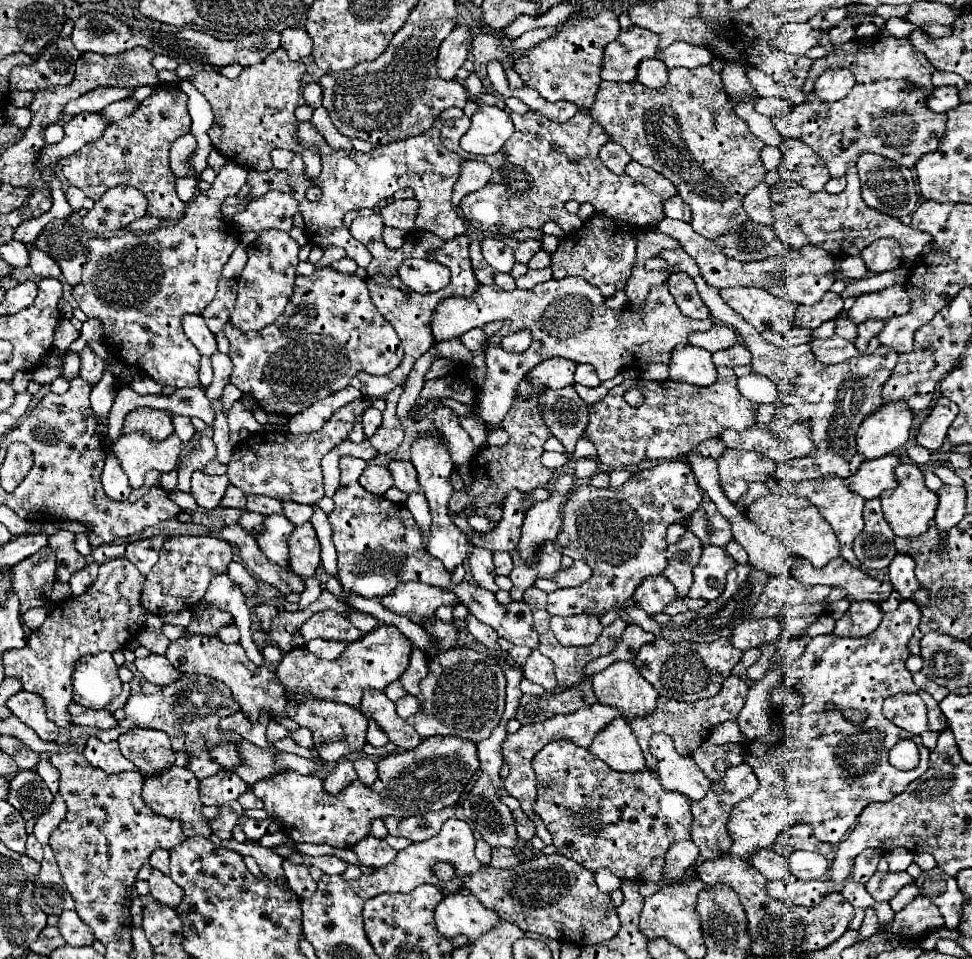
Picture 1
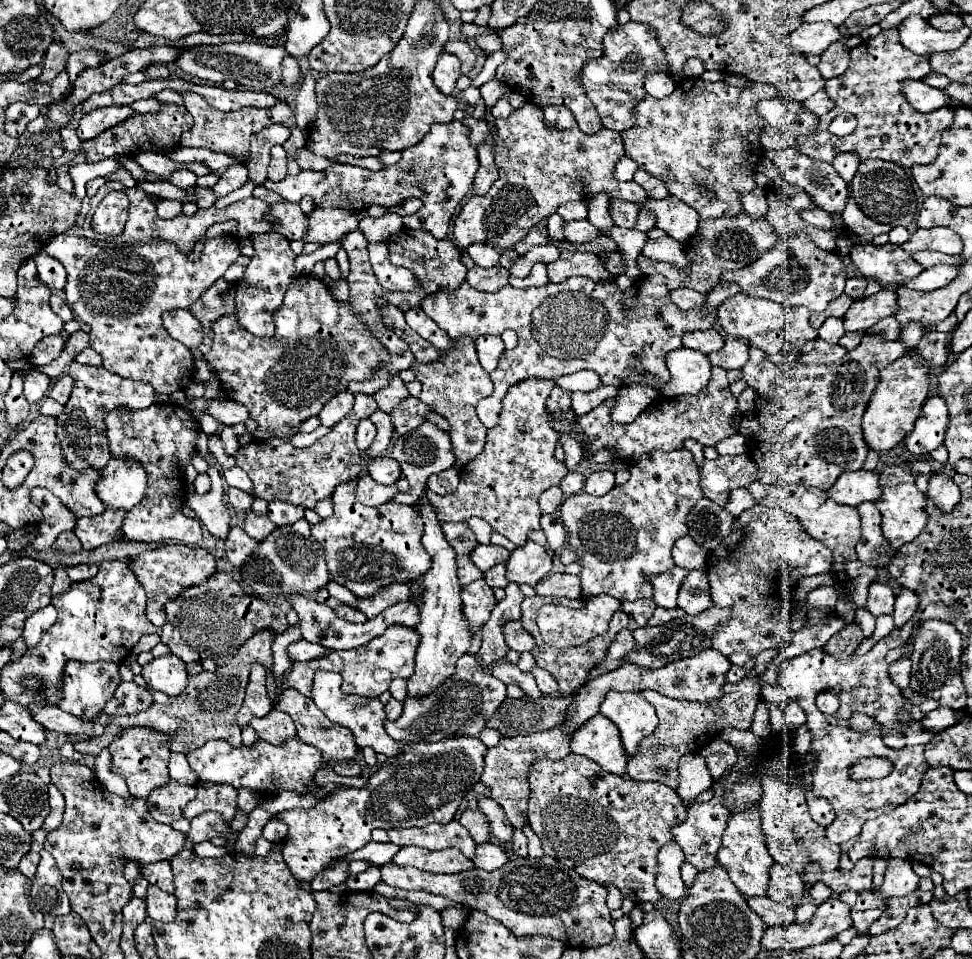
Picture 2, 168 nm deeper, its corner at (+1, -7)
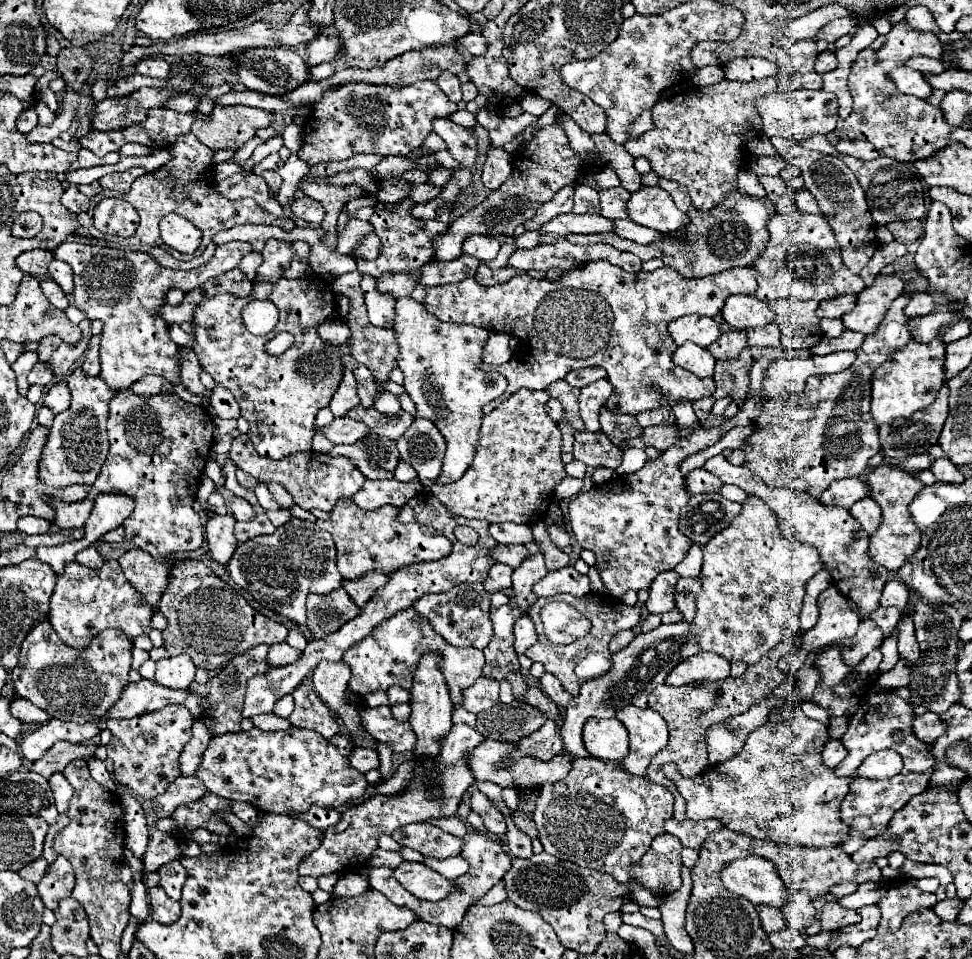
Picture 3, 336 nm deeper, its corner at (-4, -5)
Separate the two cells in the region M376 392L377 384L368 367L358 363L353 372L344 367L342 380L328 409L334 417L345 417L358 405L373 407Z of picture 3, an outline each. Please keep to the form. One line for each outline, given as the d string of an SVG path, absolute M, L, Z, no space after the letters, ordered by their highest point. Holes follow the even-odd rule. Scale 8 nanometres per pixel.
M358 363L356 370L353 371L353 375L360 399L360 405L364 407L373 407L373 396L377 392L377 384L372 372L370 372L369 368L364 366L364 364Z
M344 367L342 380L328 409L331 414L334 414L334 417L345 417L348 411L353 410L358 405L360 405L360 399L353 372Z

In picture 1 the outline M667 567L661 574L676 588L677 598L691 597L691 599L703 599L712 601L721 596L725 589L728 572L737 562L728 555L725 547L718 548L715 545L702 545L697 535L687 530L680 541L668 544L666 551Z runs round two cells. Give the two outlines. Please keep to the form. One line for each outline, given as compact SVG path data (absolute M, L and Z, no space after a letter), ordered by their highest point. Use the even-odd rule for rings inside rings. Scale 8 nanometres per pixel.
M687 530L680 541L668 544L667 567L661 574L676 588L677 598L688 596L693 583L693 569L698 565L703 545L697 535Z
M704 545L698 565L693 569L693 583L688 591L688 597L707 602L718 599L725 589L728 572L736 564L725 547Z

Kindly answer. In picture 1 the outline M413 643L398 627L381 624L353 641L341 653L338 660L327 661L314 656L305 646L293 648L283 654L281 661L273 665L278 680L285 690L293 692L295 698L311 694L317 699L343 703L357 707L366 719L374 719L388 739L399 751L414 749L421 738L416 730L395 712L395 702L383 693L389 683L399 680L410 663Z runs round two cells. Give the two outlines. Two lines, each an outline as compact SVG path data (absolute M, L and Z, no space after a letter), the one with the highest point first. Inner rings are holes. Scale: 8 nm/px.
M381 624L353 641L341 653L338 660L327 661L314 656L305 646L293 648L283 654L281 661L273 665L278 680L295 698L311 694L317 699L343 703L357 707L366 689L384 691L389 683L399 680L410 663L413 643L398 627Z
M366 689L357 708L366 719L374 719L376 725L384 731L399 751L414 749L419 745L420 735L406 723L405 719L397 715L395 702L390 701L383 691Z

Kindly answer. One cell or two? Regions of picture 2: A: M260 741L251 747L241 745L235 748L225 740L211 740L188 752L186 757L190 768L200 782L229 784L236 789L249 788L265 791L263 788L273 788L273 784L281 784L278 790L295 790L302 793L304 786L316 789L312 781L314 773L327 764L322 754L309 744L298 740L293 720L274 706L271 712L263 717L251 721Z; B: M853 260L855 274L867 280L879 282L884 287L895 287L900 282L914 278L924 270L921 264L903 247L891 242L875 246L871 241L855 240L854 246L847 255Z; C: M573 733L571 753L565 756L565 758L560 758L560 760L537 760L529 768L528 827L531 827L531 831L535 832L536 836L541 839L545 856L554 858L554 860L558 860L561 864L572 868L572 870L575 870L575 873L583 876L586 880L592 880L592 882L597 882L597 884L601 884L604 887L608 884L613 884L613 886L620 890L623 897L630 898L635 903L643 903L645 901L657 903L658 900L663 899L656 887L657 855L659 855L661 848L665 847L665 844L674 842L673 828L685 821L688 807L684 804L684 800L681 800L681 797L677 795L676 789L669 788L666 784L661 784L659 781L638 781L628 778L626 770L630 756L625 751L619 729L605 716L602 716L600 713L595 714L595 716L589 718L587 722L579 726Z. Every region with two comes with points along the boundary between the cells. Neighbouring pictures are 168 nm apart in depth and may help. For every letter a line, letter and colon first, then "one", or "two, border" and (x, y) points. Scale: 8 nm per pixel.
A: two, border (296, 737), (289, 738), (283, 744), (277, 745), (264, 739), (260, 740)
B: one
C: two, border (571, 753), (584, 755), (610, 774), (626, 776)

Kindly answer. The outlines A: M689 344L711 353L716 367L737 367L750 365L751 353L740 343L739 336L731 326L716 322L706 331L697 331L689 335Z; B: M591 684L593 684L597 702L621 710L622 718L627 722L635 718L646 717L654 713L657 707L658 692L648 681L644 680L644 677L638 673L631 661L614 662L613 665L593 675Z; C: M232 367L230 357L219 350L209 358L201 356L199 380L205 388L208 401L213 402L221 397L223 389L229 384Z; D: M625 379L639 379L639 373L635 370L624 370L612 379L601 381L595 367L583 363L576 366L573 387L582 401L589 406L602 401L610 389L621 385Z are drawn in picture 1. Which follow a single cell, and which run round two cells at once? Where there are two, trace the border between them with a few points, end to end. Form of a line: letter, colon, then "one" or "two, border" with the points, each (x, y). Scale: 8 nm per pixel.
A: two, border (739, 343), (716, 350), (711, 354)
B: one
C: two, border (209, 357), (212, 368), (212, 380), (206, 388)
D: two, border (601, 381), (592, 387), (577, 382), (574, 384)

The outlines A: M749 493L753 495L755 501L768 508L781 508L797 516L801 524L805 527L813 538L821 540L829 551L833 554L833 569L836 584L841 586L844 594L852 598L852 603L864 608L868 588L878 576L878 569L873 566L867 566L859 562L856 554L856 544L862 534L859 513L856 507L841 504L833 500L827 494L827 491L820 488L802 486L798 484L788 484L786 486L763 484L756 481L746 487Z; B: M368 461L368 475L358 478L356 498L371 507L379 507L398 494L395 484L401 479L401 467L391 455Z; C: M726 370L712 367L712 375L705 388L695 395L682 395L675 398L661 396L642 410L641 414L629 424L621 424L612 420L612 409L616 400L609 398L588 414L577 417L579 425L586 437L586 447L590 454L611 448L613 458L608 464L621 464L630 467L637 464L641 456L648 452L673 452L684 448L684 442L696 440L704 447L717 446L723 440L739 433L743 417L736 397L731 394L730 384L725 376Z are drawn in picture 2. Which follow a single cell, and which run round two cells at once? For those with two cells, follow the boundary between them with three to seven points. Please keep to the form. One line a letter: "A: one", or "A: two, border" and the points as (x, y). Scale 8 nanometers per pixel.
A: one
B: two, border (367, 475), (381, 483), (394, 485)
C: one

